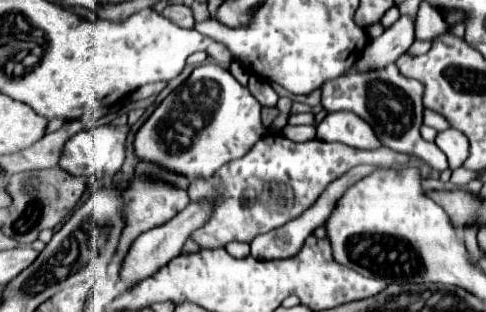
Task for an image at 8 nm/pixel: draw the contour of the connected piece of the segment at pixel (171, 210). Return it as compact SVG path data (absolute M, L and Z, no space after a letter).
M135 177L133 187L129 189L129 193L127 193L125 199L127 199L127 203L125 203L123 213L127 215L127 227L125 227L125 231L123 231L123 235L121 235L119 251L117 251L115 259L111 261L111 263L115 263L115 267L111 267L111 271L109 271L109 275L113 277L113 281L117 279L121 267L123 267L123 259L125 259L125 255L129 253L133 241L135 241L141 233L145 233L145 231L149 231L149 229L153 229L153 227L159 227L159 225L163 225L163 223L167 223L169 219L173 219L179 211L183 211L183 209L189 205L189 195L187 195L187 191L181 191L181 189L171 187L171 185L167 185L167 183L147 181L147 179L141 179L141 177Z

